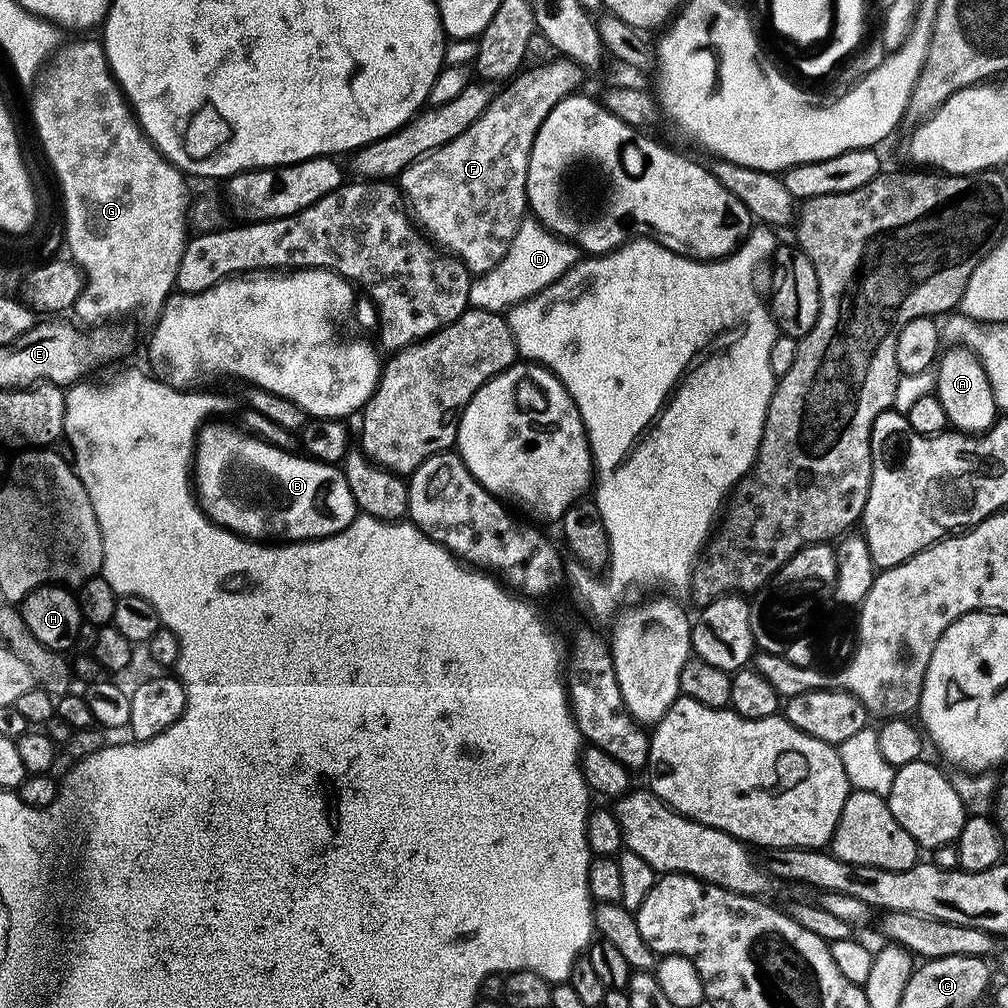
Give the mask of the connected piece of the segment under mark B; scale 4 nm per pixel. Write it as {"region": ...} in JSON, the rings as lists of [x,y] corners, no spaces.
{"region":[[[208,422],[199,429],[196,438],[196,454],[194,457],[194,491],[200,501],[200,506],[204,512],[216,524],[229,528],[230,531],[236,532],[239,536],[246,536],[250,540],[259,540],[261,542],[295,542],[297,540],[321,540],[323,536],[333,536],[342,530],[346,530],[346,526],[350,526],[352,519],[358,515],[358,509],[354,496],[350,492],[350,486],[344,477],[343,471],[337,465],[324,464],[321,460],[313,460],[304,454],[295,452],[287,452],[278,446],[274,446],[270,442],[261,440],[259,436],[251,431],[245,430],[243,427],[235,428],[232,424],[212,424],[216,422]]]}

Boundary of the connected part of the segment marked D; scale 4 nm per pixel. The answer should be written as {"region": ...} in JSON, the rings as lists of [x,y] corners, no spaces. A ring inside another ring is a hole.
{"region":[[[526,218],[520,224],[510,247],[498,264],[488,272],[473,277],[469,305],[488,312],[504,312],[515,304],[553,284],[557,278],[581,259],[581,252],[571,241],[553,235],[534,218]]]}

